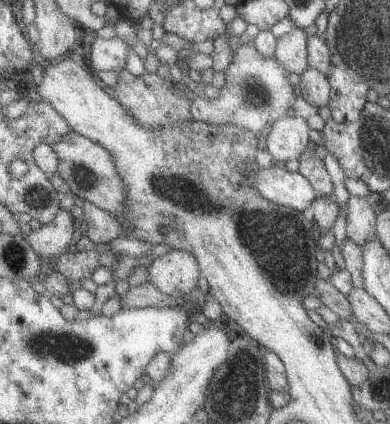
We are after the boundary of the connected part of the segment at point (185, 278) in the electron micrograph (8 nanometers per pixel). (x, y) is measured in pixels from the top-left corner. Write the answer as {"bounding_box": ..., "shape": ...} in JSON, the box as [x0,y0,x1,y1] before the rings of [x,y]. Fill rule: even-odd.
{"bounding_box":[148,248,204,296],"shape":[[[176,248],[157,258],[148,271],[150,282],[160,291],[175,296],[195,292],[204,277],[198,258]]]}

